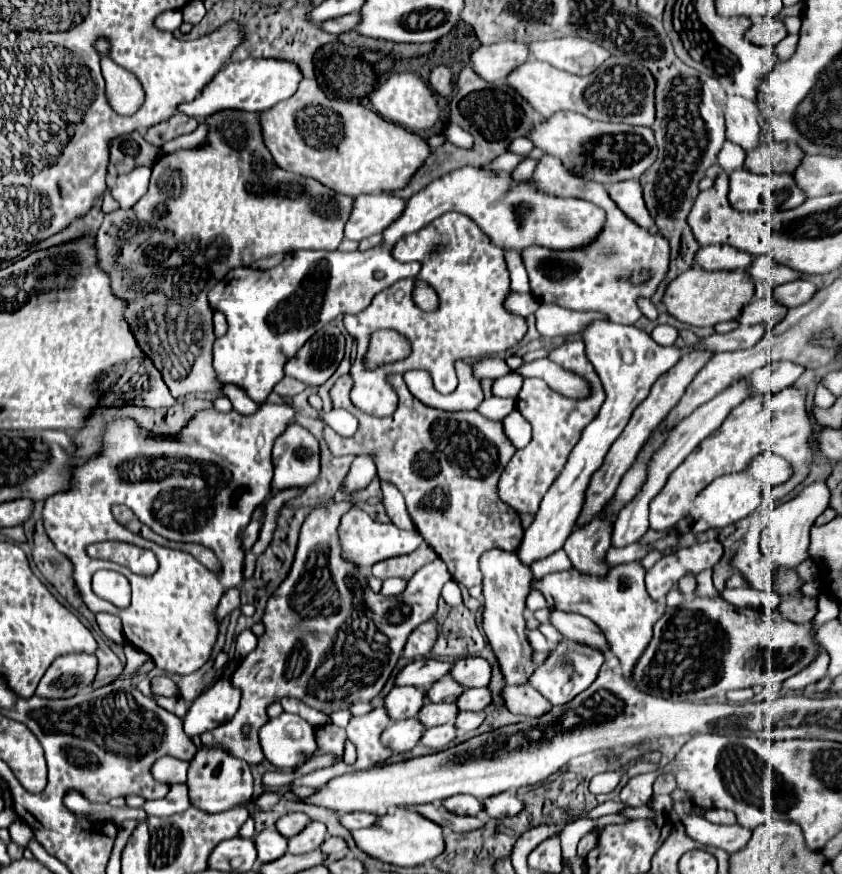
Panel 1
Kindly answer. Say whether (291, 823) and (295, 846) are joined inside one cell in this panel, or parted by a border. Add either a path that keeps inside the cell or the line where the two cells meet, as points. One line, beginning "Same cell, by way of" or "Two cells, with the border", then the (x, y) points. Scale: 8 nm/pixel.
Two cells, with the border (290, 838), (293, 838), (296, 834), (298, 834), (299, 831), (302, 831), (303, 827), (306, 827), (306, 824), (309, 822), (309, 819), (311, 817)

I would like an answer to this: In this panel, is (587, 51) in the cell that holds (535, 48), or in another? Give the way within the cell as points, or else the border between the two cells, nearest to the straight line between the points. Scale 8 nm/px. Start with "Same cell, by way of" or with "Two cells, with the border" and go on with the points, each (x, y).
Same cell, by way of (561, 54)

